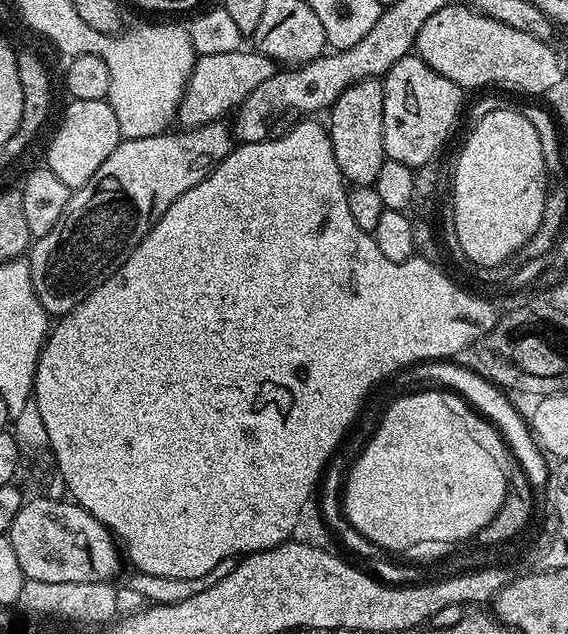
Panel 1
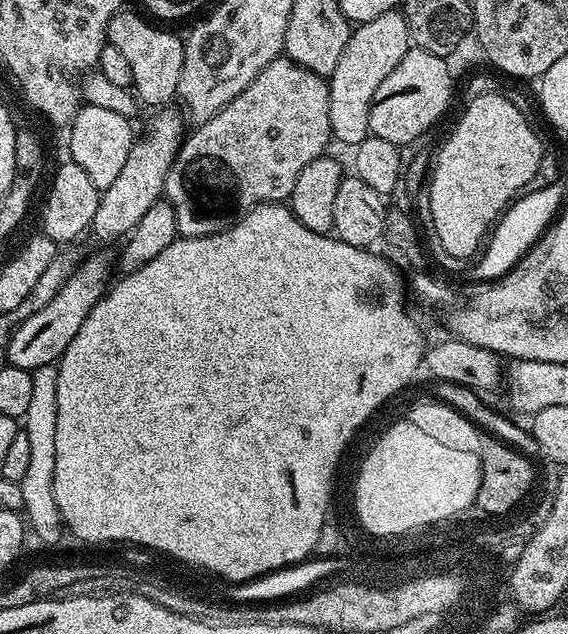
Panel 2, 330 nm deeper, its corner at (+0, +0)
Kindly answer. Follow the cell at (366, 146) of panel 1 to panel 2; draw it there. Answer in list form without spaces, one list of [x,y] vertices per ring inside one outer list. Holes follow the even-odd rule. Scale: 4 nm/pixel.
[[[403,11],[378,14],[378,18],[353,27],[346,42],[346,50],[342,50],[342,58],[338,58],[338,66],[334,66],[331,76],[327,77],[330,126],[335,139],[357,145],[370,135],[370,106],[374,102],[374,94],[378,94],[378,86],[382,86],[386,74],[391,74],[394,66],[402,62],[409,47],[408,27]]]

